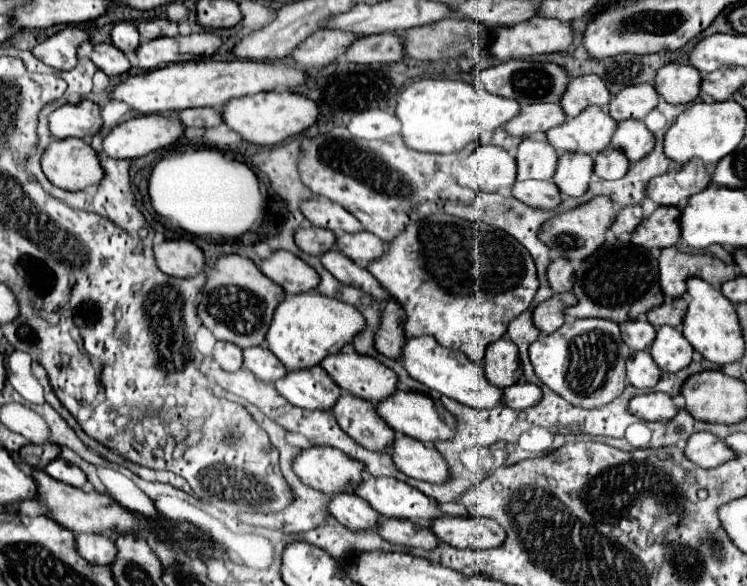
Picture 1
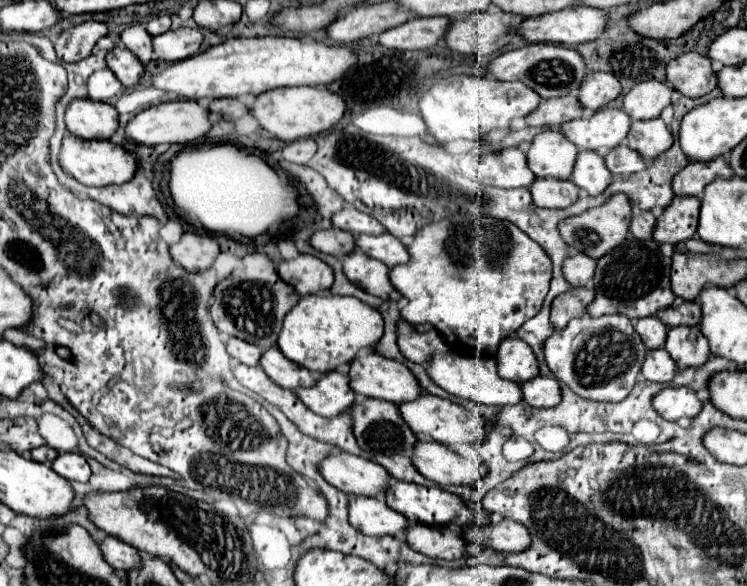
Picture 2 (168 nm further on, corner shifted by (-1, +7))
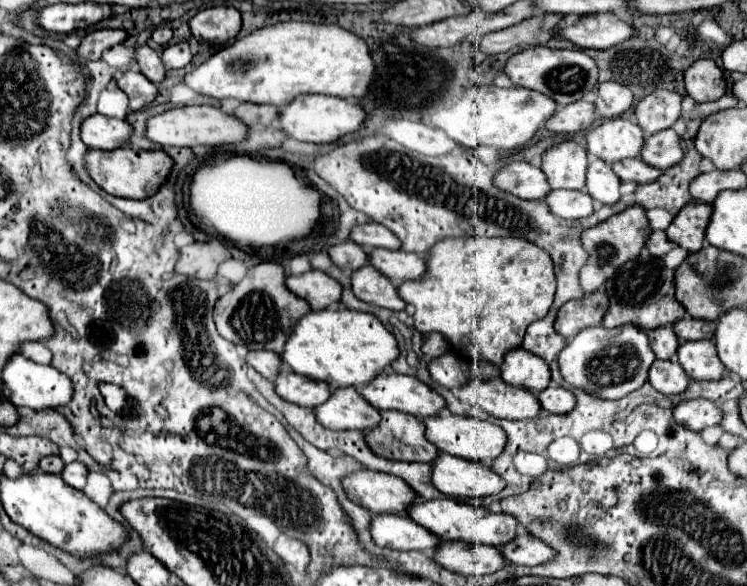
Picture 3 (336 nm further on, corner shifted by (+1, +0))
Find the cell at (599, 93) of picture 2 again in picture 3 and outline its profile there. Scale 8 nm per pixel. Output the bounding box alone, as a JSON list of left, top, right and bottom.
[596,81,634,117]

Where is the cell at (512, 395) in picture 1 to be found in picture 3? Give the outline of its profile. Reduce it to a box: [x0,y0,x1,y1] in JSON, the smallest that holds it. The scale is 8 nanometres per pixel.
[538,387,576,413]

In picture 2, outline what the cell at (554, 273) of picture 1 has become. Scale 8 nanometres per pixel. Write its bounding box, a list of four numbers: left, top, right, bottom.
[562,254,596,288]

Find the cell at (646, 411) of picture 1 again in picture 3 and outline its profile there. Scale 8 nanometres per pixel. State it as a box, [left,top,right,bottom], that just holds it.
[674,399,722,431]

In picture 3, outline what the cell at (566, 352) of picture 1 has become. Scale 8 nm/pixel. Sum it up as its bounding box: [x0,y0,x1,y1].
[560,325,656,399]

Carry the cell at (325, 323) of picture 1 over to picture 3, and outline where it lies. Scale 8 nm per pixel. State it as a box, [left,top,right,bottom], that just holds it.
[282,307,400,389]

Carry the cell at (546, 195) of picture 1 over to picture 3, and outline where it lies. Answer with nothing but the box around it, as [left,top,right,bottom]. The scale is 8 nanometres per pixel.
[544,191,594,219]

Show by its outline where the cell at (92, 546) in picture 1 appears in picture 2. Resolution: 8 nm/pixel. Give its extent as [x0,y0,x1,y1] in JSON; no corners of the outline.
[100,536,140,570]

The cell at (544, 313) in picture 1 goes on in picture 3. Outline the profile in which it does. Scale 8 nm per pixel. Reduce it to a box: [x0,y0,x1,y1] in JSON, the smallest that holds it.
[554,291,608,339]

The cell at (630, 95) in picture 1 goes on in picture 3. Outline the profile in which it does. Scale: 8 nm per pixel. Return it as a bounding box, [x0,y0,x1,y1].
[636,91,682,137]

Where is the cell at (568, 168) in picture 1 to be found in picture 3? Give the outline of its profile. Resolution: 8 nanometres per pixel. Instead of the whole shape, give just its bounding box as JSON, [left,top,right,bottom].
[586,151,620,205]

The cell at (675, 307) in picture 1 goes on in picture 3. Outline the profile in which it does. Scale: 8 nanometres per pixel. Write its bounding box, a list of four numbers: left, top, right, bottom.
[672,317,716,343]

